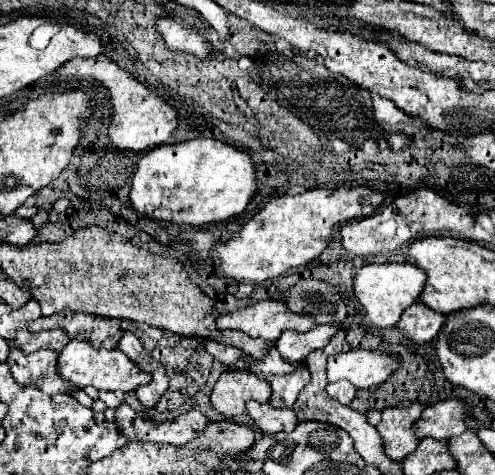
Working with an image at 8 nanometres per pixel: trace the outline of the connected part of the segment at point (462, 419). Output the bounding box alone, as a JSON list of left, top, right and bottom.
[412,399,468,439]

